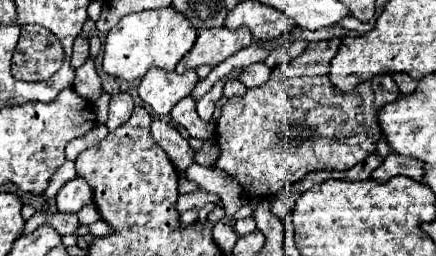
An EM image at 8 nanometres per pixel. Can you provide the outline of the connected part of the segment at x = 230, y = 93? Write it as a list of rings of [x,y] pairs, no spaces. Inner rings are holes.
[[[227,80],[225,82],[225,86],[223,86],[223,94],[227,96],[227,98],[233,98],[233,96],[243,96],[243,92],[245,92],[247,88],[239,82],[239,80]]]

